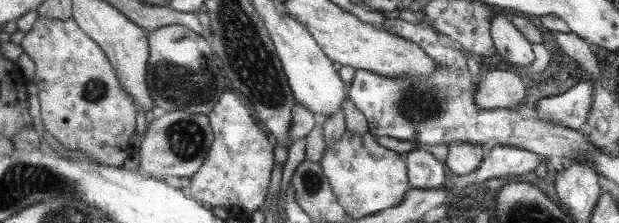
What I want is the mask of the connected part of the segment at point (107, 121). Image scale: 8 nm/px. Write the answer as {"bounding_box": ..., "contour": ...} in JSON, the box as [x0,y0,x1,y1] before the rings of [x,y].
{"bounding_box":[20,17,135,167],"contour":[[[39,17],[22,38],[20,49],[34,64],[32,82],[38,89],[44,132],[56,139],[63,148],[88,154],[88,158],[92,158],[93,162],[99,162],[103,166],[121,167],[131,152],[129,138],[135,130],[135,103],[132,102],[131,94],[123,89],[114,67],[100,46],[97,46],[71,18],[59,20]]]}

